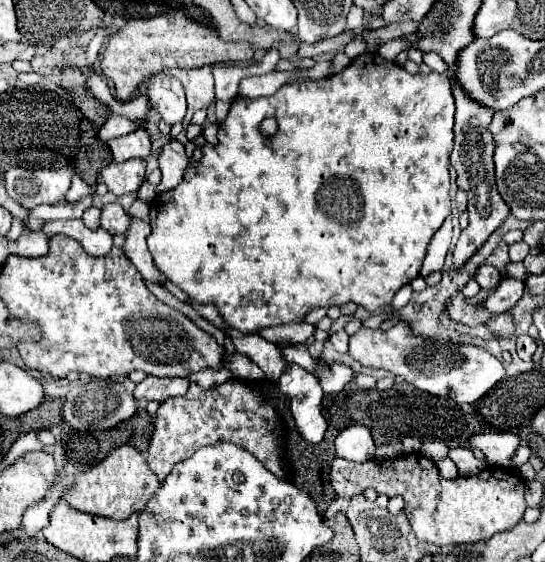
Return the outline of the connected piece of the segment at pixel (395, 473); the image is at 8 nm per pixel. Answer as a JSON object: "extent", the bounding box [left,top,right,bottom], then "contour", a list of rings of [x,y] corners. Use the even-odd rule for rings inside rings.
{"extent":[331,454,527,546],"contour":[[[407,454],[407,456],[395,458],[395,460],[373,458],[367,462],[349,462],[343,458],[335,458],[335,462],[331,466],[331,486],[337,492],[337,496],[343,496],[343,498],[351,498],[351,496],[355,496],[355,494],[359,494],[371,486],[379,494],[403,496],[405,514],[407,514],[417,538],[423,542],[437,544],[437,546],[473,544],[479,540],[489,540],[493,534],[511,530],[515,524],[519,524],[523,518],[523,512],[527,508],[525,482],[515,472],[509,472],[509,470],[503,470],[497,466],[489,466],[477,476],[457,476],[453,480],[445,480],[441,477],[435,463],[431,462],[429,458],[421,458],[419,454]]]}

